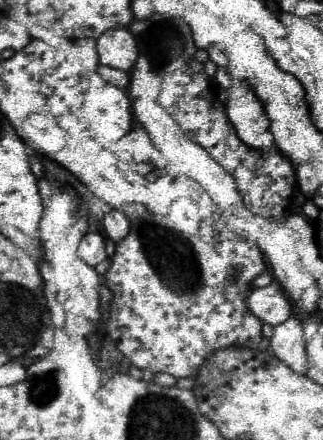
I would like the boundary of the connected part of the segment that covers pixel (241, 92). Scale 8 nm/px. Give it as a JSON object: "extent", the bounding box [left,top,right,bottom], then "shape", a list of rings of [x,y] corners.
{"extent":[226,83,274,153],"shape":[[[234,83],[228,89],[228,105],[226,113],[230,123],[234,125],[238,137],[250,147],[266,153],[274,147],[274,137],[270,133],[270,119],[266,117],[262,103],[256,99],[256,95],[244,85]]]}

